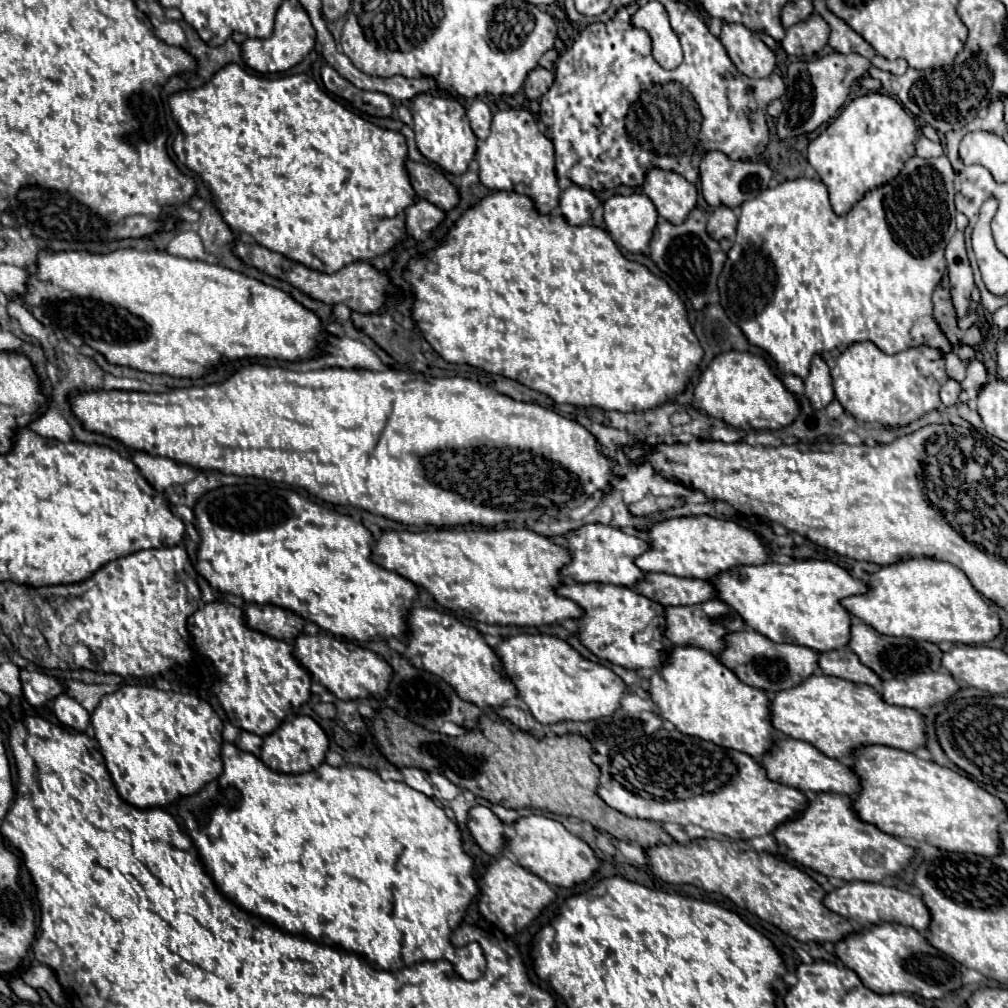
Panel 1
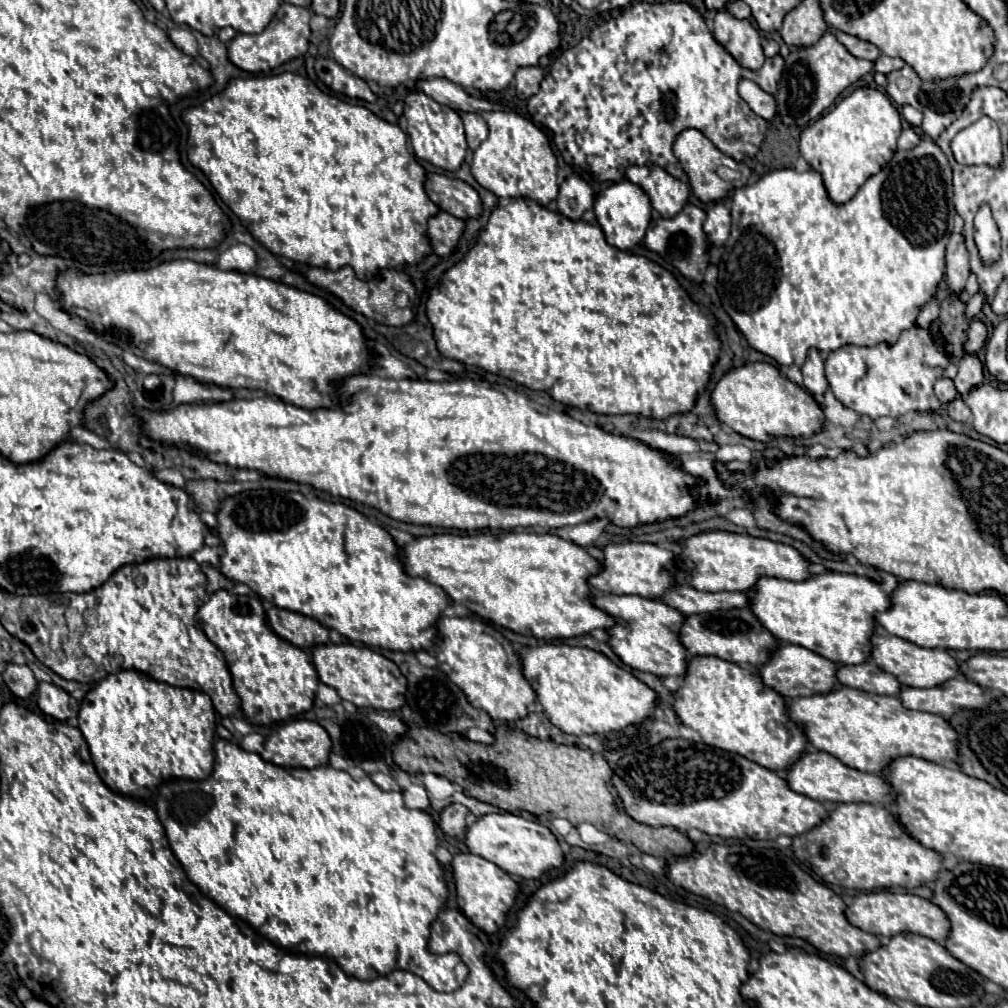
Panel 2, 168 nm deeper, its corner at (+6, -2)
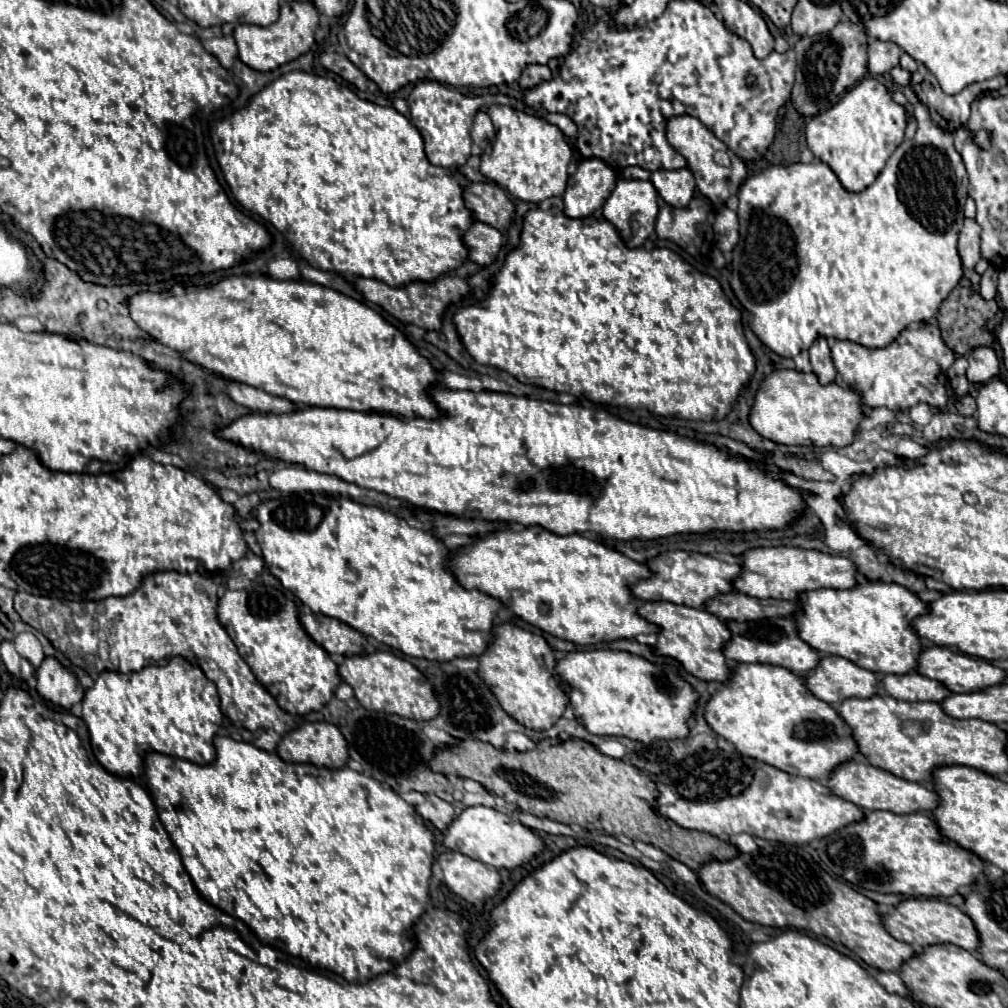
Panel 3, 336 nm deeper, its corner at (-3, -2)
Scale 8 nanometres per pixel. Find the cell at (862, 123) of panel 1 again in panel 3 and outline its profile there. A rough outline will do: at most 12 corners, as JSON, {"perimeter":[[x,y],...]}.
{"perimeter":[[865,76],[807,123],[813,155],[859,193],[901,145],[905,109]]}

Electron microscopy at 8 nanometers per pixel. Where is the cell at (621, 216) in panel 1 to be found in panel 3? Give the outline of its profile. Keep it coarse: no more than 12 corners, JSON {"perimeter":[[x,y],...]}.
{"perimeter":[[619,179],[603,205],[627,247],[655,229],[657,191]]}

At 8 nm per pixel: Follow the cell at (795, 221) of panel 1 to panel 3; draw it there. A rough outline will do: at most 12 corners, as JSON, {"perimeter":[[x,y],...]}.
{"perimeter":[[917,133],[861,193],[739,189],[731,289],[771,351],[887,347],[963,277],[967,171]]}

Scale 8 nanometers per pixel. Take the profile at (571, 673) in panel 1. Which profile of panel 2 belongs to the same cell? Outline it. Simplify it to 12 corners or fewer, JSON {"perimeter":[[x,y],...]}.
{"perimeter":[[586,647],[522,649],[548,719],[572,735],[654,717],[652,691]]}

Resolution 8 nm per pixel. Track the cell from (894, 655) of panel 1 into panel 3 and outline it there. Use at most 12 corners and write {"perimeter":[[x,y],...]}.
{"perimeter":[[927,647],[917,673],[951,693],[1005,681],[985,659]]}

